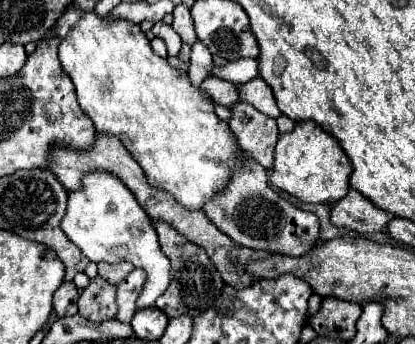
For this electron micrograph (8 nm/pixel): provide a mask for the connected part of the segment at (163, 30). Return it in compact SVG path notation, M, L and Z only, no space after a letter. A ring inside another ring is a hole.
M159 21L153 26L152 32L156 37L163 39L167 46L169 55L175 57L178 56L182 46L182 40L171 26L164 24L162 21Z

